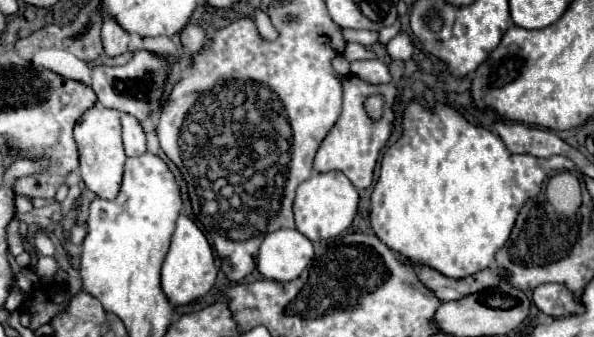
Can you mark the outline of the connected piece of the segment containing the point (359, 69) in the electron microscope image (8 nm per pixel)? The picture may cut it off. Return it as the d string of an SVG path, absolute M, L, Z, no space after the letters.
M353 61L351 75L359 75L359 79L367 79L369 83L389 83L389 69L381 61Z

